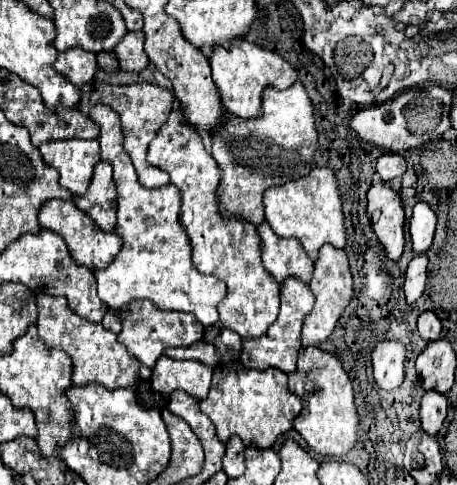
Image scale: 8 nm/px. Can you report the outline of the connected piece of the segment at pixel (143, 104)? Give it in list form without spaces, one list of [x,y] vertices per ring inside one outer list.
[[[89,82],[89,84],[81,86],[79,108],[85,112],[87,108],[91,108],[95,104],[111,106],[121,116],[125,146],[127,146],[127,152],[131,154],[133,166],[139,174],[139,182],[145,188],[159,188],[159,186],[169,184],[169,174],[165,174],[163,170],[159,170],[147,162],[147,148],[149,148],[151,140],[157,136],[159,128],[167,122],[167,118],[173,110],[173,102],[175,102],[175,97],[172,91],[149,82],[135,83],[131,86],[111,86],[111,84],[103,84],[103,82]]]

